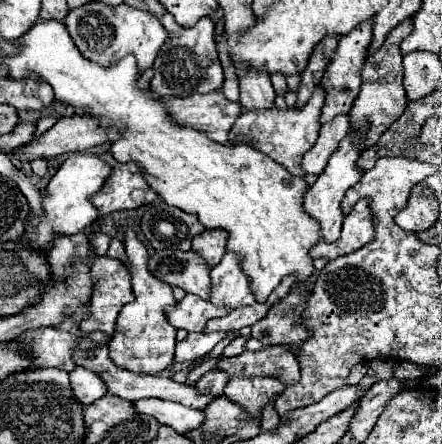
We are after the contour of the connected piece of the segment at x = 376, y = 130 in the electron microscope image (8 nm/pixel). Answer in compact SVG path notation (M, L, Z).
M406 18L402 20L402 24L398 24L384 40L384 44L368 56L366 60L366 66L362 70L362 88L360 88L360 94L350 110L350 122L352 126L356 124L370 124L366 136L362 138L360 142L360 148L366 150L370 146L374 146L374 142L382 136L382 132L392 124L396 122L402 112L406 110L406 90L402 88L402 52L400 52L400 42L412 32L414 24L412 24L412 18Z

